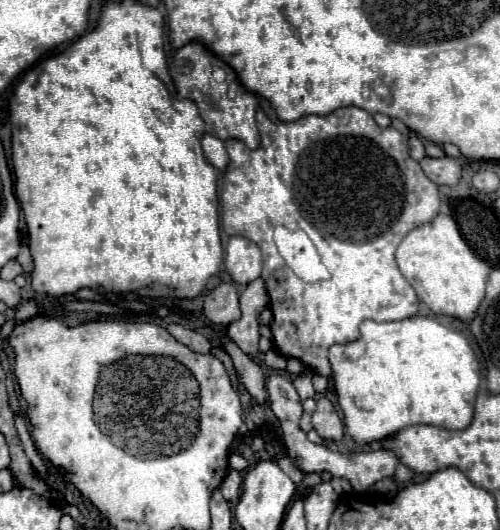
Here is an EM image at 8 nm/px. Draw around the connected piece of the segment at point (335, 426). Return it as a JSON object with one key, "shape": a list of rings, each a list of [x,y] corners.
{"shape":[[[318,399],[316,401],[318,407],[312,415],[312,425],[316,429],[316,433],[322,439],[330,439],[330,441],[338,441],[344,435],[344,425],[340,415],[336,413],[334,405],[328,399]]]}

